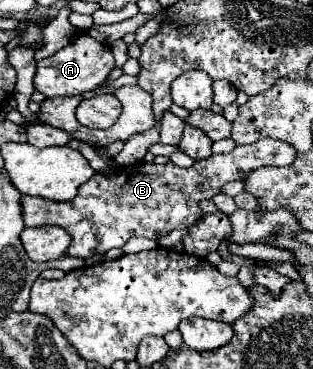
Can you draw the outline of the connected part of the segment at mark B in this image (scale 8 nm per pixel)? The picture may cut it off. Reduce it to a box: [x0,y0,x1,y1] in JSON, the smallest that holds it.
[22,138,296,258]

